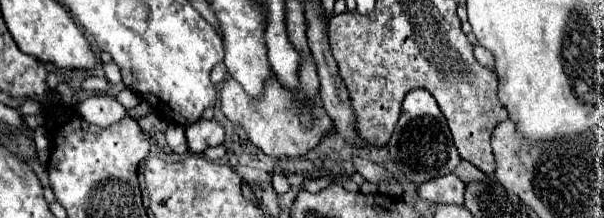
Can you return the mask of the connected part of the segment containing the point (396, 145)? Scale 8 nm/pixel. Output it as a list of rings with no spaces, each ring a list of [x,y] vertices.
[[[414,89],[406,95],[400,121],[394,129],[392,139],[388,141],[388,153],[390,159],[398,165],[398,169],[406,175],[406,179],[414,185],[422,185],[430,179],[454,173],[456,165],[462,161],[436,99],[424,89]]]

